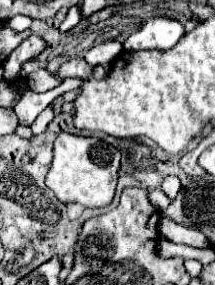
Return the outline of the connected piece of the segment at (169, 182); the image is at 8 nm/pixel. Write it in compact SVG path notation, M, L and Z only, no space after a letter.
M167 176L167 180L163 180L163 186L161 190L169 196L169 200L173 200L177 196L177 192L181 190L181 182L177 176Z

